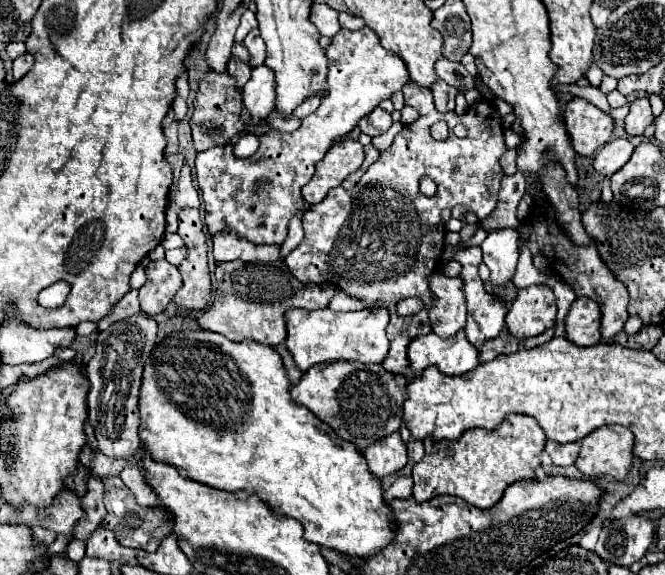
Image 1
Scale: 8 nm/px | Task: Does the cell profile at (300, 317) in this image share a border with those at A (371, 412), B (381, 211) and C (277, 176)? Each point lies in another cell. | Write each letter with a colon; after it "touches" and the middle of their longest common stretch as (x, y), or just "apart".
A: touches (366, 363)
B: touches (387, 327)
C: apart

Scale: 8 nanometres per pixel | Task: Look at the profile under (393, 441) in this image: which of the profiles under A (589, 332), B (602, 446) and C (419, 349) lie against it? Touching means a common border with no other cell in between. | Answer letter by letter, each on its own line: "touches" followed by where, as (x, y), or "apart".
A: apart
B: apart
C: apart

